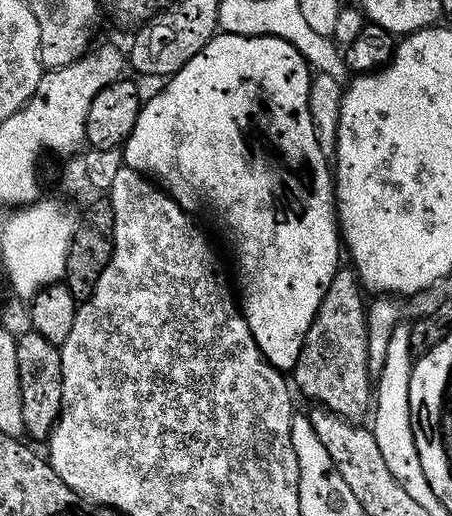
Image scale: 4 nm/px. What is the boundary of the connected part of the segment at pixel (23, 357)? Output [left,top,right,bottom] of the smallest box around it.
[16,329,63,439]

